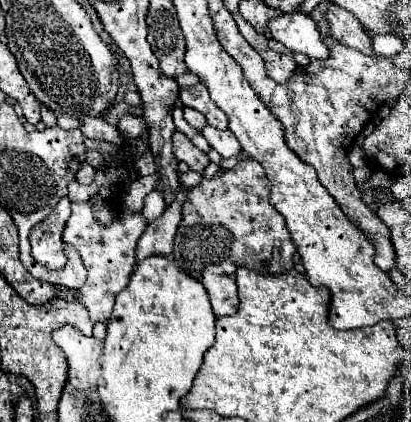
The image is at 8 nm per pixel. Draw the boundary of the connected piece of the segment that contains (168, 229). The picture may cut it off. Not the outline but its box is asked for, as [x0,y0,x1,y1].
[137,185,189,261]

